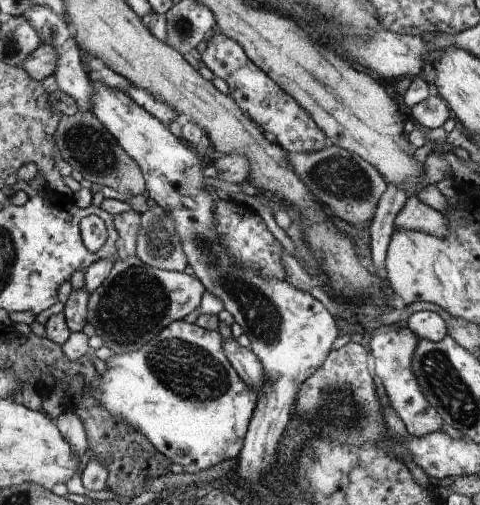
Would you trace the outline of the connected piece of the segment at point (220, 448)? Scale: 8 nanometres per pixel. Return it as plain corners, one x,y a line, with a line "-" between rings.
185,319
176,320
138,351
112,355
107,366
108,371
97,376
89,387
93,399
116,419
144,434
160,453
170,461
183,465
186,472
196,473
226,459
234,460
243,449
248,423
251,423
258,405
257,391
239,376
235,366
228,361
218,330
205,330

